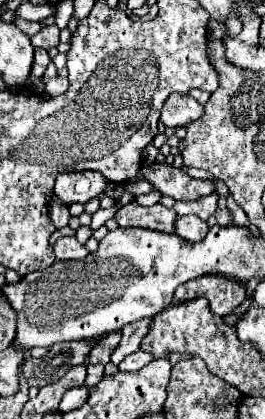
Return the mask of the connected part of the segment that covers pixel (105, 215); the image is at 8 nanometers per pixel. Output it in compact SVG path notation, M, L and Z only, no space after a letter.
M117 202L111 206L111 208L99 208L95 214L93 214L93 222L91 222L91 228L93 230L97 230L99 226L103 226L109 218L113 218L115 216L115 212L117 212Z

